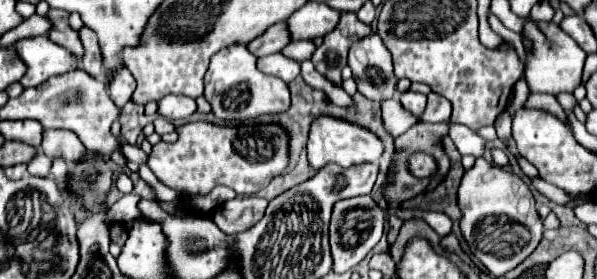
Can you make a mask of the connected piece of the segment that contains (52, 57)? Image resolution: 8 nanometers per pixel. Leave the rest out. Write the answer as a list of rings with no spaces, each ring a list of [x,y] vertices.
[[[46,34],[44,36],[32,36],[16,42],[18,56],[28,66],[28,72],[20,80],[24,88],[42,84],[44,80],[60,74],[68,74],[78,68],[78,60],[72,52],[52,42]]]

